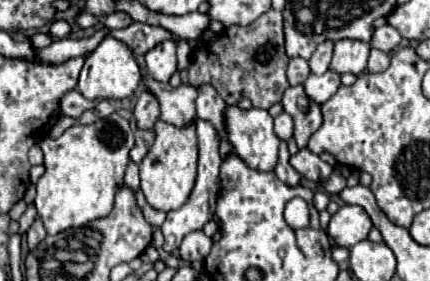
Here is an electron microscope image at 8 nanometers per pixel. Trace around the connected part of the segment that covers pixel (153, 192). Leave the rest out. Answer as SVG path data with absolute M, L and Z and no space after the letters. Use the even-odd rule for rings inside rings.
M194 119L184 127L174 127L164 121L156 121L154 125L154 143L140 163L140 189L146 201L158 211L180 209L194 187L196 179L196 163L198 163L198 145L196 145L196 125Z

